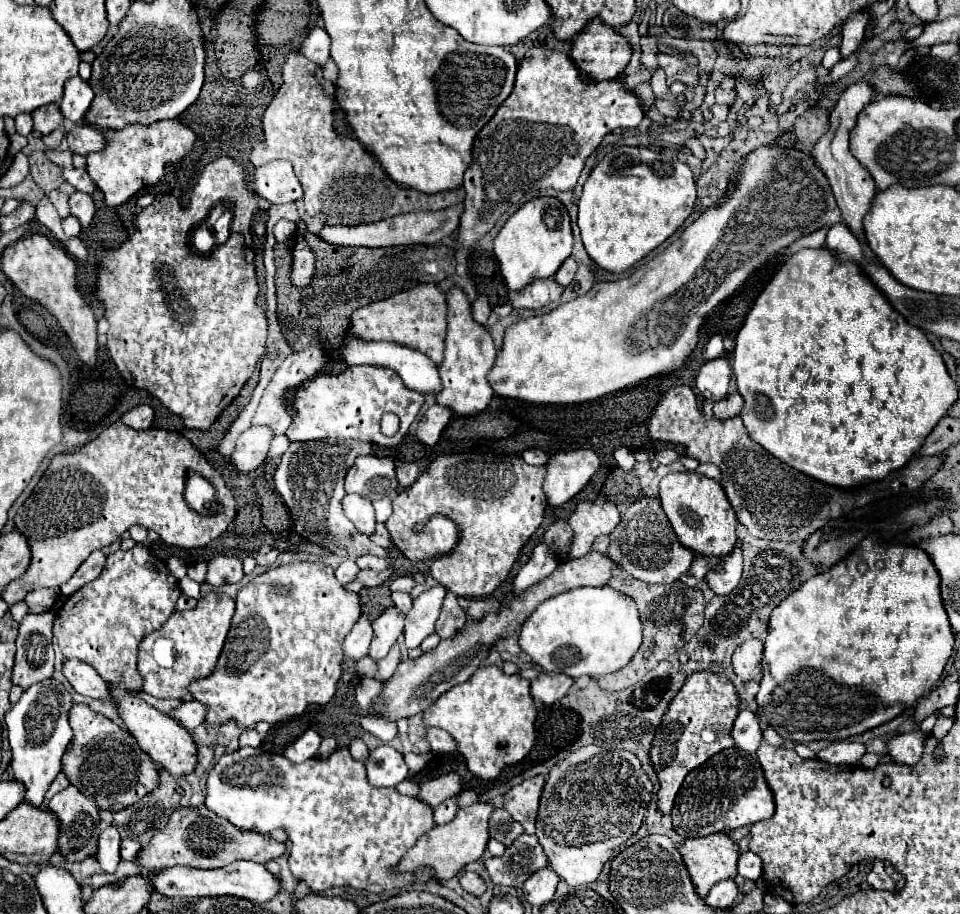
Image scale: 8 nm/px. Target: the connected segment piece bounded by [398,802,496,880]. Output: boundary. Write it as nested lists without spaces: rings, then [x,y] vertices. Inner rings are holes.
[[[476,802],[472,806],[466,806],[466,808],[460,808],[456,818],[448,824],[442,824],[442,826],[434,826],[430,832],[426,832],[414,848],[410,848],[406,852],[406,856],[402,858],[400,866],[398,866],[398,872],[412,872],[416,870],[420,864],[428,864],[436,870],[436,878],[438,880],[444,880],[444,878],[452,878],[456,876],[466,864],[478,860],[484,850],[486,850],[486,844],[490,840],[490,832],[488,832],[488,820],[492,818],[492,812],[496,808],[490,804],[490,802]]]

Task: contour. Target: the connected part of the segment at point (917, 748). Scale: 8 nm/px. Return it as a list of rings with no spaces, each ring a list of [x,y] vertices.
[[[918,730],[918,732],[908,732],[908,734],[890,736],[890,738],[886,740],[888,756],[890,756],[894,762],[914,766],[914,764],[920,762],[922,754],[924,754],[924,740],[926,740],[926,734],[920,732],[920,730]]]

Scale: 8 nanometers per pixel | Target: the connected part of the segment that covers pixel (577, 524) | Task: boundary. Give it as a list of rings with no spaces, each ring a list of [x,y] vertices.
[[[580,502],[576,506],[576,510],[572,512],[572,516],[568,518],[568,524],[570,524],[574,536],[572,536],[570,550],[562,558],[562,562],[570,562],[574,558],[584,556],[592,548],[592,542],[602,534],[610,534],[618,522],[620,522],[620,512],[618,512],[616,504]]]

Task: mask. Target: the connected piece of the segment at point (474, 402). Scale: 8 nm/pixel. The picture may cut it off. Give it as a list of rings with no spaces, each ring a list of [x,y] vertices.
[[[450,286],[446,292],[446,302],[448,302],[448,330],[444,340],[446,342],[444,362],[440,364],[440,380],[444,388],[438,394],[438,404],[448,406],[460,416],[472,416],[482,412],[494,396],[492,386],[488,384],[488,372],[496,362],[498,350],[486,326],[474,320],[472,304],[462,288]]]

